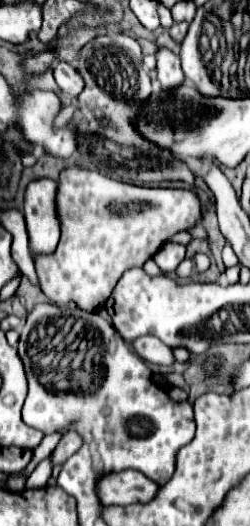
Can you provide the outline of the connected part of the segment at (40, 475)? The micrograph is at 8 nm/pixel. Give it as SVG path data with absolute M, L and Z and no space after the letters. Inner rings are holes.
M47 457L47 459L43 459L43 461L37 465L37 469L35 469L35 471L31 473L31 477L25 481L25 489L41 489L43 485L47 485L49 477L51 477L51 461L49 461L49 457Z

